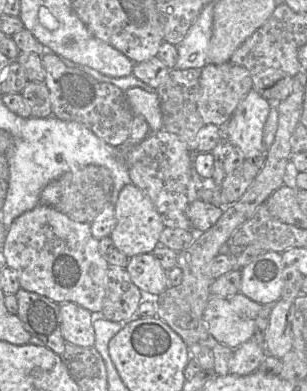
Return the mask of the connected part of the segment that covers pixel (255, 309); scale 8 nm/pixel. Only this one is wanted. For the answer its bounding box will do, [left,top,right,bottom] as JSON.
[204,293,264,349]

